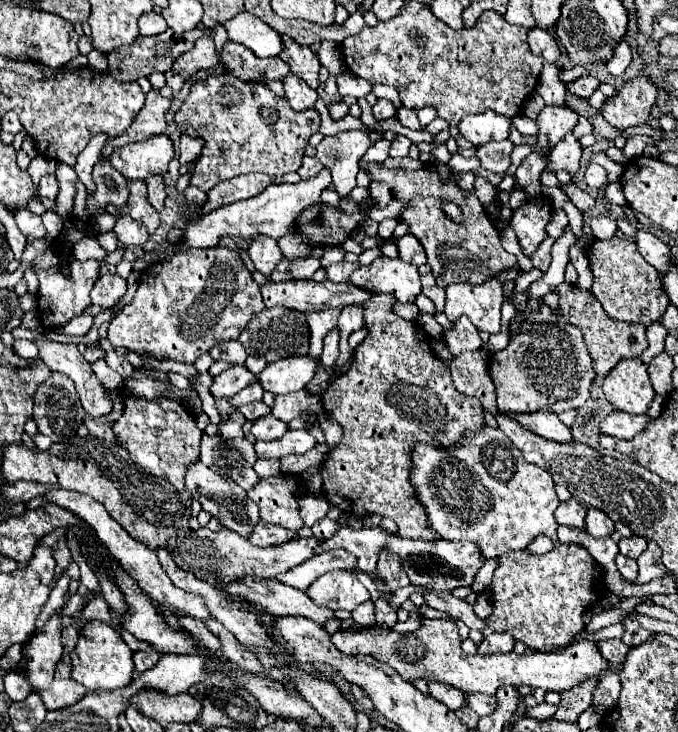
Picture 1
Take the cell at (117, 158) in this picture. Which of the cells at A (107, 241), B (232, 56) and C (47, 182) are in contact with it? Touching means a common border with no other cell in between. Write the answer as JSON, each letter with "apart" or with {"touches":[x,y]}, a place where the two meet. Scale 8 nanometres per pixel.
{"A":"apart","B":"apart","C":"apart"}

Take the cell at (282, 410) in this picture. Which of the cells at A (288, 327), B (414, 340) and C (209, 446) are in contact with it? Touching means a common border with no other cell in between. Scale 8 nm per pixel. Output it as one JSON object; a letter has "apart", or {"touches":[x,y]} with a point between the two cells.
{"A":"apart","B":{"touches":[321,404]},"C":"apart"}

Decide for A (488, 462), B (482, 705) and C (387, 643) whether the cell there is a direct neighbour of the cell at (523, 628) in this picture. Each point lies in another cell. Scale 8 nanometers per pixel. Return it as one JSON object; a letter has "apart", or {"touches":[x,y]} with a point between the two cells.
{"A":{"touches":[511,550]},"B":"apart","C":{"touches":[550,649]}}

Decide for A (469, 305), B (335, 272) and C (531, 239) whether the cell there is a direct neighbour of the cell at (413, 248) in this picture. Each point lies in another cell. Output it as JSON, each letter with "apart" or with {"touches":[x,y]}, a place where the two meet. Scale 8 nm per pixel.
{"A":"apart","B":"apart","C":"apart"}

